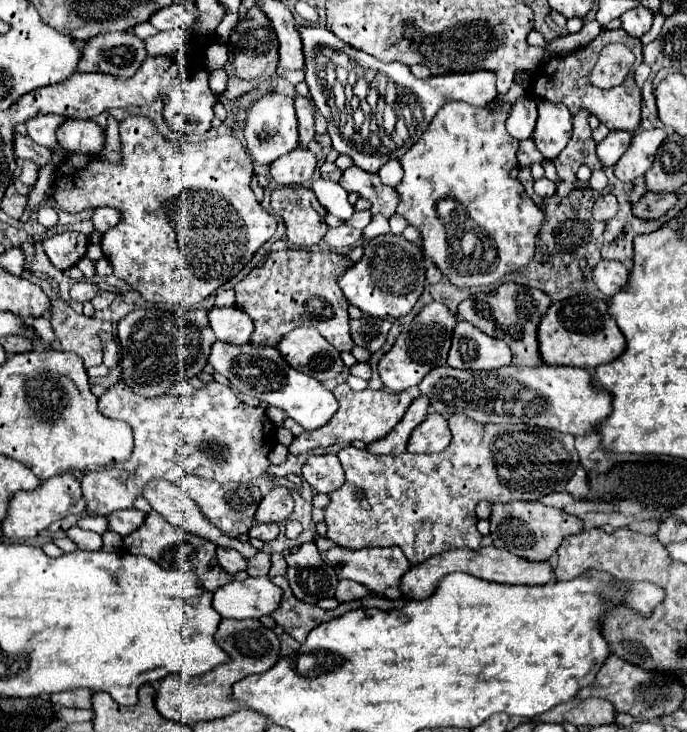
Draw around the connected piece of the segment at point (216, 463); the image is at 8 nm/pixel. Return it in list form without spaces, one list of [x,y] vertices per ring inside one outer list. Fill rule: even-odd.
[[[119,379],[107,387],[103,397],[99,399],[99,409],[105,417],[121,419],[131,425],[135,433],[135,451],[129,461],[107,467],[99,473],[87,473],[81,479],[81,489],[99,489],[99,493],[111,493],[105,499],[105,515],[113,513],[115,509],[131,509],[135,497],[143,493],[143,487],[151,479],[167,479],[177,481],[185,475],[197,475],[203,479],[227,483],[227,481],[253,481],[259,475],[265,475],[271,461],[269,451],[273,449],[273,433],[275,425],[265,415],[263,407],[249,407],[239,401],[239,397],[223,383],[211,381],[205,383],[189,397],[175,397],[175,395],[161,395],[161,397],[141,397],[133,393],[125,383]]]

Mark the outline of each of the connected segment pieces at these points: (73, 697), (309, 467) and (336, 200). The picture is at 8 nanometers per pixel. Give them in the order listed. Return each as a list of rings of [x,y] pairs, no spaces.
[[[71,689],[65,693],[51,695],[51,701],[59,707],[79,707],[79,709],[91,709],[91,689]]]
[[[311,455],[303,463],[303,479],[317,493],[331,493],[343,485],[343,467],[337,455]]]
[[[317,179],[311,185],[311,189],[317,195],[317,201],[327,209],[327,213],[339,219],[349,219],[355,213],[353,205],[347,201],[345,189],[339,183],[329,181],[329,179]]]

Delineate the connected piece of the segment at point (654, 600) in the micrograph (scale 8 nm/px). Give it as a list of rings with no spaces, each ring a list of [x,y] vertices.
[[[635,583],[631,589],[633,591],[625,599],[629,601],[629,605],[633,605],[635,611],[643,615],[649,615],[665,597],[661,587],[651,585],[651,583]]]

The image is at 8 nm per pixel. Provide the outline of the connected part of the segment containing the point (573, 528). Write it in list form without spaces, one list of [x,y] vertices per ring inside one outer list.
[[[513,501],[513,503],[495,503],[491,507],[491,539],[495,547],[505,547],[511,553],[529,559],[529,561],[545,561],[551,553],[557,551],[561,541],[571,533],[583,531],[583,521],[575,515],[565,513],[563,509],[541,505],[539,501]]]

